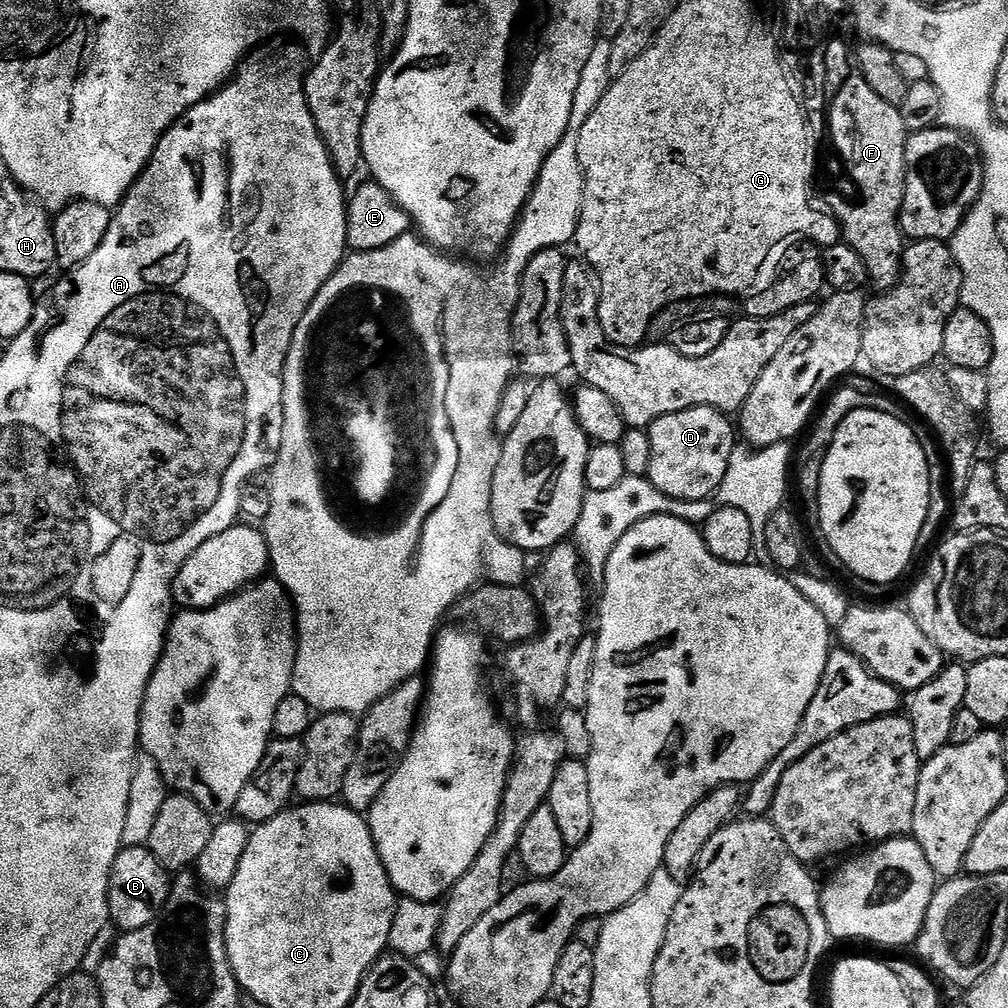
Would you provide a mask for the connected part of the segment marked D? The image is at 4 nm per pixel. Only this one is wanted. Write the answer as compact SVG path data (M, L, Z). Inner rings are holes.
M691 408L682 410L678 414L666 414L658 418L646 429L650 438L650 470L648 480L662 494L675 500L689 502L704 502L707 496L711 497L719 488L722 478L726 478L726 470L730 466L732 452L738 446L738 432L725 413L716 408Z

